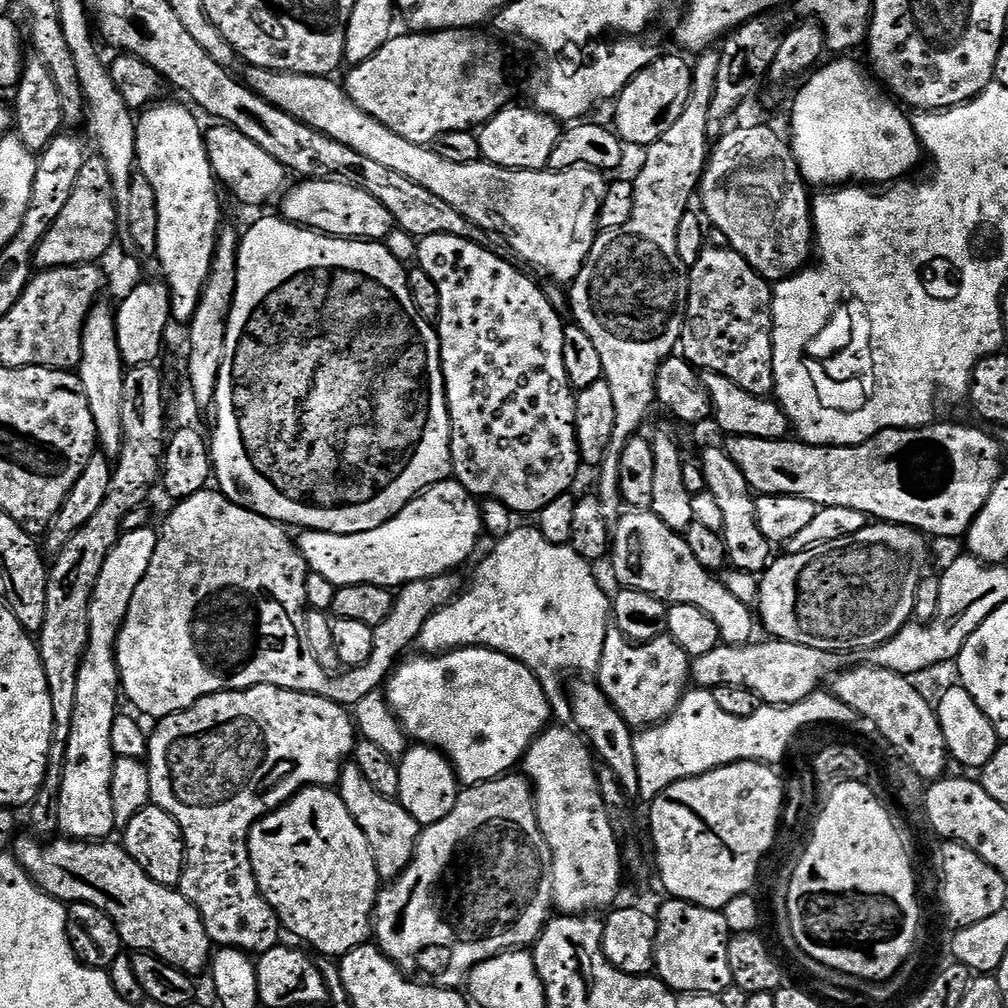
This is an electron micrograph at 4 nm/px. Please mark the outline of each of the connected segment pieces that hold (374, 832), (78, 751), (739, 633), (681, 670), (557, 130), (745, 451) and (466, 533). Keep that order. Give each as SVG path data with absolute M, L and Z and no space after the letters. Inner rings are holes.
M354 762L345 764L343 770L340 771L338 791L342 802L346 802L346 810L350 810L350 814L354 818L354 822L358 822L362 834L366 834L366 842L370 842L370 854L374 854L374 866L378 870L381 881L391 882L398 879L408 869L408 863L416 852L416 843L420 840L422 825L400 805L399 799L391 800L378 794L378 790L374 790L374 786L370 786L370 781L364 777L362 770L358 770L358 766Z
M147 526L133 532L124 532L102 566L102 574L98 574L98 582L94 586L94 594L90 602L90 638L88 649L84 655L82 666L78 670L78 691L74 702L74 722L70 730L70 738L66 746L64 773L62 774L62 790L58 798L58 822L60 832L73 840L104 842L111 832L117 831L114 814L114 798L112 797L112 775L117 756L110 746L110 730L114 726L114 718L118 715L116 703L122 700L120 687L120 671L116 665L116 643L118 634L124 625L126 614L130 610L130 598L134 598L134 590L138 590L138 582L146 578L146 570L150 570L150 558L154 558L157 529Z
M628 510L620 518L617 524L615 521L610 545L610 561L612 560L612 572L616 575L617 585L654 594L654 598L669 606L685 604L706 610L706 614L718 622L723 643L746 644L753 639L753 609L734 598L734 594L726 590L723 579L708 572L702 562L694 558L687 539L681 533L666 526L666 522L662 522L662 518L651 510Z
M615 626L609 627L606 634L606 646L602 646L602 658L600 659L600 667L595 673L594 679L599 684L600 689L606 694L606 698L610 698L610 702L614 706L614 710L618 710L618 714L622 714L622 718L633 730L643 730L645 728L653 728L655 724L661 724L670 714L674 714L676 707L680 705L680 699L684 697L684 693L690 684L692 675L693 657L686 654L686 650L682 650L682 646L678 646L678 642L674 642L674 638L667 634L654 638L654 642L642 642L635 644L633 640L628 640L626 634L622 634Z
M505 106L496 112L478 132L480 154L487 163L499 168L509 168L515 172L542 172L548 168L550 154L554 154L554 146L558 146L558 138L562 131L561 121L555 120L544 112L537 112L535 107L512 108Z
M933 422L924 425L922 428L887 428L880 431L874 438L849 448L805 444L799 438L767 440L766 438L750 438L749 436L728 436L725 439L726 442L723 441L722 447L725 452L730 454L734 466L738 466L742 470L742 474L746 478L748 485L751 486L753 493L761 496L797 496L798 498L806 498L810 502L814 502L817 509L843 506L845 510L858 510L876 522L903 524L905 528L915 528L917 532L922 532L929 538L935 538L935 536L960 536L960 538L964 538L968 535L968 527L971 526L972 520L978 518L978 514L986 506L986 500L990 498L990 494L1000 480L1001 473L1005 471L1006 465L1004 465L1004 456L1000 453L1000 444L990 433L983 432L980 428L967 428L964 424L940 423Z
M454 478L441 480L426 491L415 496L397 516L390 518L374 530L362 534L330 534L304 530L299 533L298 547L309 569L322 578L327 578L337 588L369 584L382 586L389 590L399 590L410 582L429 580L434 576L446 576L455 573L476 552L480 544L480 535L484 532L484 520L480 517L477 497L471 496Z

